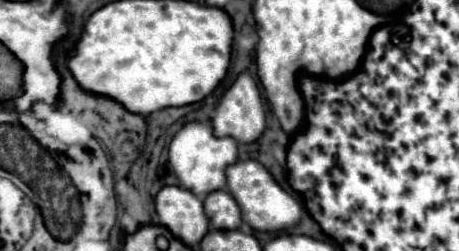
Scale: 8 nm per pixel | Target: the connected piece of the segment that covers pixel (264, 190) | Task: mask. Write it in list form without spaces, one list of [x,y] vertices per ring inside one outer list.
[[[255,160],[235,162],[227,168],[227,192],[237,200],[243,222],[247,222],[253,230],[259,232],[275,232],[295,226],[303,212],[303,206],[273,180],[273,176],[263,164]]]

